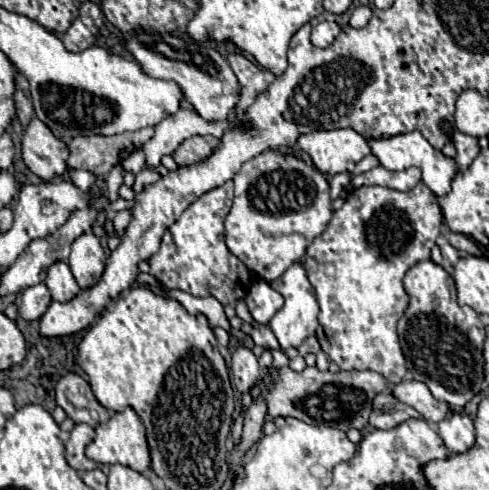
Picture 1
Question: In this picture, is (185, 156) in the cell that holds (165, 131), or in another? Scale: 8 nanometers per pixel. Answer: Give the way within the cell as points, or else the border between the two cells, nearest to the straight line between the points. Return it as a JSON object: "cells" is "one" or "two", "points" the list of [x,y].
{"cells":"two","points":[[172,155],[174,155],[174,152],[178,151],[180,144],[182,144],[184,140],[189,140],[194,136],[212,135],[220,139]]}

